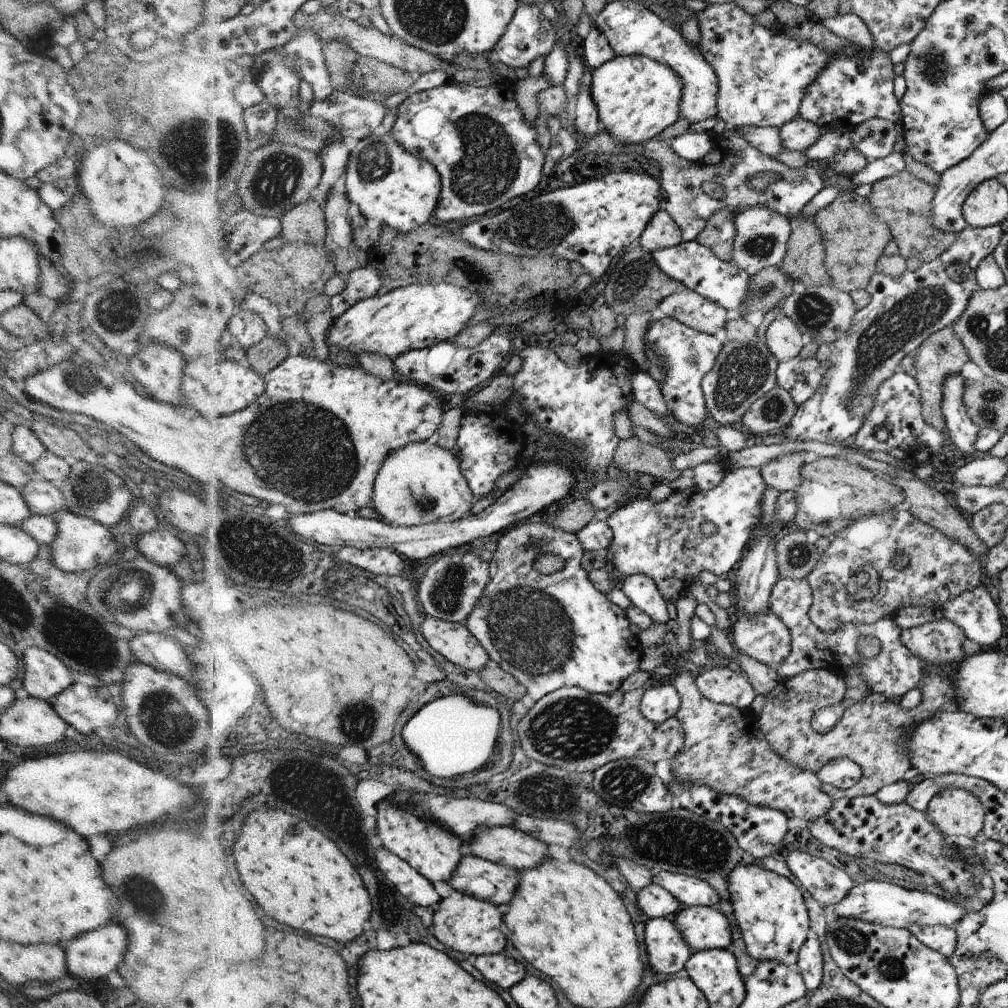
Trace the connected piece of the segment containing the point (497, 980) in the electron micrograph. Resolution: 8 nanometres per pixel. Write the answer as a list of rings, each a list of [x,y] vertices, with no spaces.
[[[504,953],[496,955],[480,955],[475,957],[474,966],[482,974],[482,978],[490,984],[509,990],[523,980],[524,966]]]

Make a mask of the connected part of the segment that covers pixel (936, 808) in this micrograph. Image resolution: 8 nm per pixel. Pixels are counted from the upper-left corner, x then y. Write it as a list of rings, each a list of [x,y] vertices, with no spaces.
[[[949,788],[932,797],[927,813],[946,836],[974,838],[984,822],[983,802],[968,790]]]

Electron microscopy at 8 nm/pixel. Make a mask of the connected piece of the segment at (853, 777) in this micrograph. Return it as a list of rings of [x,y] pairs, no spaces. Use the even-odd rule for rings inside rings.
[[[836,758],[822,766],[818,777],[822,784],[828,783],[839,789],[849,789],[862,778],[862,771],[856,762],[848,758]]]

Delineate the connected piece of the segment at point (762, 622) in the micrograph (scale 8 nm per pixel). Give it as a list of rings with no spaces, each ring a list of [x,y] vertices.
[[[731,607],[730,612],[732,625],[729,635],[734,648],[741,654],[748,654],[754,660],[758,660],[758,662],[776,670],[784,662],[784,658],[788,658],[790,654],[790,631],[786,628],[784,622],[778,616],[774,616],[772,611],[758,612],[754,616],[746,616],[740,610],[735,612],[735,607]]]

